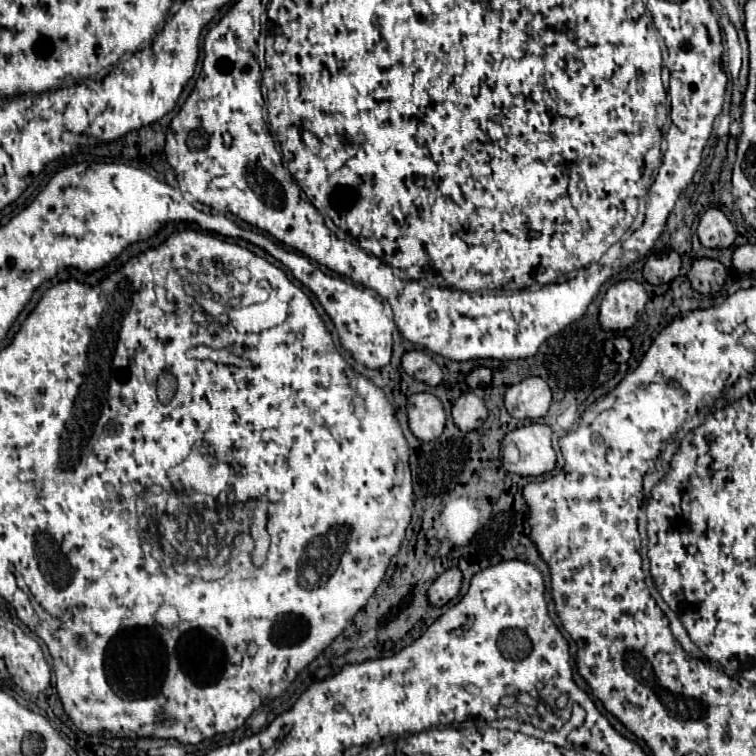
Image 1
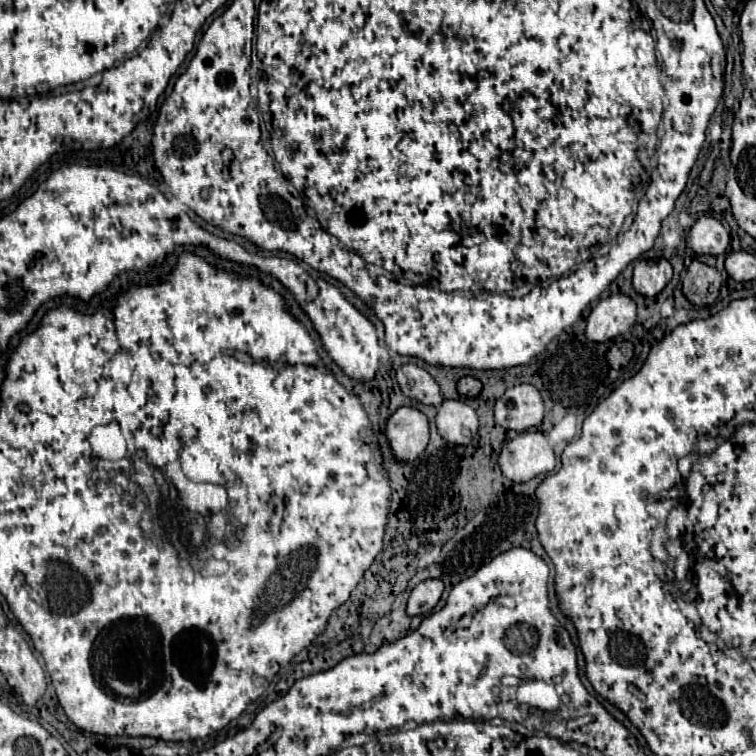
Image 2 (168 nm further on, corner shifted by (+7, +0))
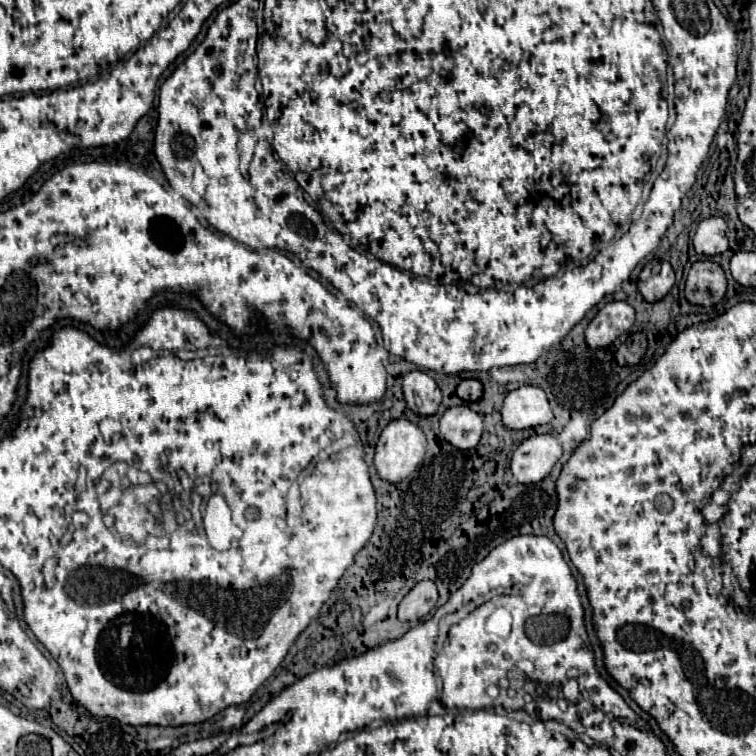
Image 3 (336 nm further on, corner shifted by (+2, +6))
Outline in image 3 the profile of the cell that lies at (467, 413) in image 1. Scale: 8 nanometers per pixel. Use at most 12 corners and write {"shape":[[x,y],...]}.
{"shape":[[467,404],[441,416],[441,436],[459,450],[479,444],[481,416]]}

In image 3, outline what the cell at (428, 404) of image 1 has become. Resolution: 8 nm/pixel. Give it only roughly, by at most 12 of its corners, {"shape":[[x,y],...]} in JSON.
{"shape":[[407,418],[389,422],[375,466],[405,480],[423,460],[425,432]]}

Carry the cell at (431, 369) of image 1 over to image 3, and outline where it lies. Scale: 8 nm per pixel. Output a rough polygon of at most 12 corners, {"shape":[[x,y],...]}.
{"shape":[[423,370],[405,374],[403,396],[419,416],[435,414],[443,400]]}

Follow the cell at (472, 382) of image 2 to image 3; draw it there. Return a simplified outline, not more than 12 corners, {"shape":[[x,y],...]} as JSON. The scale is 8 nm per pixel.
{"shape":[[465,378],[457,386],[457,396],[477,402],[483,384],[477,378]]}

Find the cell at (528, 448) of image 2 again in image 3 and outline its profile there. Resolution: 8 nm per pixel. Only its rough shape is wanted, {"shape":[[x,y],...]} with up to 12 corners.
{"shape":[[553,434],[523,440],[511,458],[513,476],[543,480],[561,458]]}

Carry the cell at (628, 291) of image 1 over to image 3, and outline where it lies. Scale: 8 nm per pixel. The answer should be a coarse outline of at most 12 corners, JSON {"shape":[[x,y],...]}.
{"shape":[[625,300],[607,302],[585,330],[589,348],[609,346],[635,324]]}

